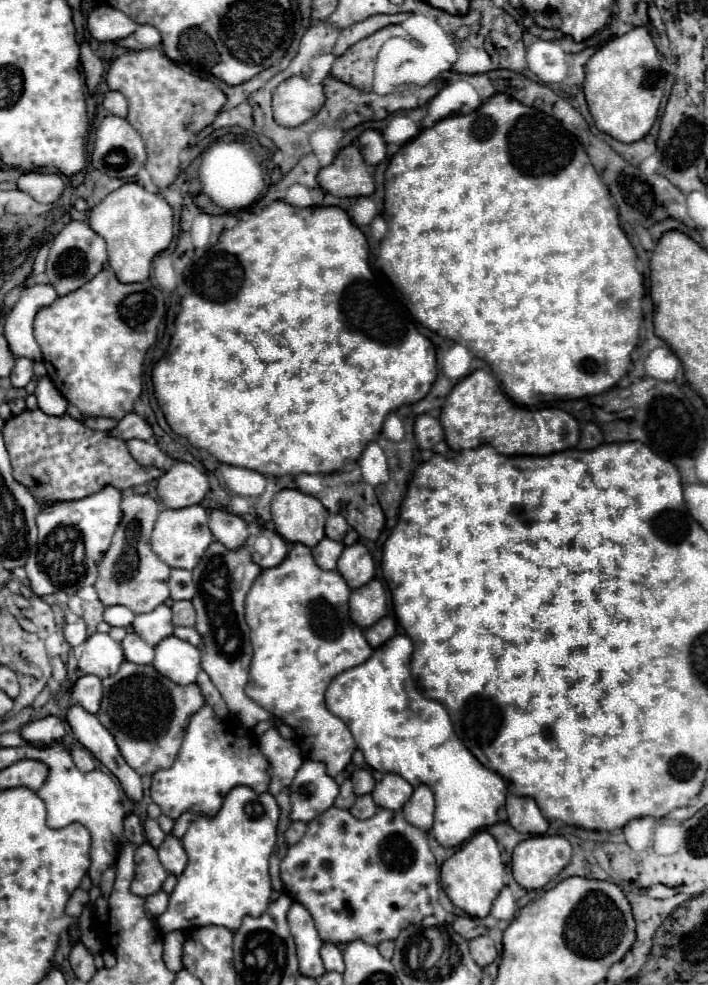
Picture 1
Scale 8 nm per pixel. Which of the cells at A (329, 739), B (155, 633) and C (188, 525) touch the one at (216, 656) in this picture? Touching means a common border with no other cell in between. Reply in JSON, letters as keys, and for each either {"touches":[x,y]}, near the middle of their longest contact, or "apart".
{"A":{"touches":[252,652]},"B":"apart","C":{"touches":[202,554]}}

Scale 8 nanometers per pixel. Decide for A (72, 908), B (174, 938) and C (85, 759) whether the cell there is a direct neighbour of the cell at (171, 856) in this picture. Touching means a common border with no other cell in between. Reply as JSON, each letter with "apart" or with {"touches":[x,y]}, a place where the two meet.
{"A":"apart","B":"apart","C":"apart"}

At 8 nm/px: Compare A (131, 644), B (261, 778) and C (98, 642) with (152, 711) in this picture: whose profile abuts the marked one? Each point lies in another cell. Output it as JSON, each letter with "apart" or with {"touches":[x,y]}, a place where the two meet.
{"A":{"touches":[138,663]},"B":{"touches":[180,745]},"C":{"touches":[114,673]}}

